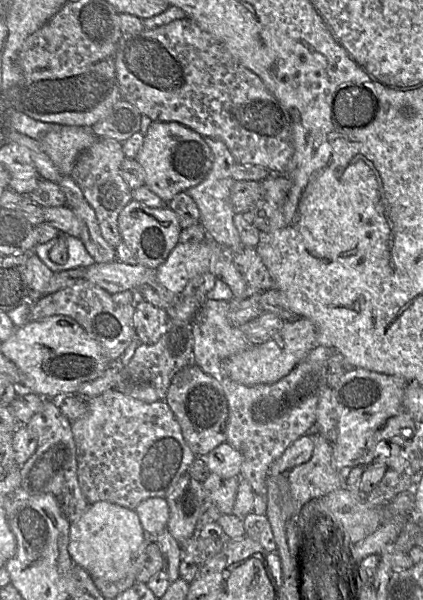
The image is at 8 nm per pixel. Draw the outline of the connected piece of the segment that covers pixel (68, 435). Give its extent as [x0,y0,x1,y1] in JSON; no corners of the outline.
[20,398,90,524]

